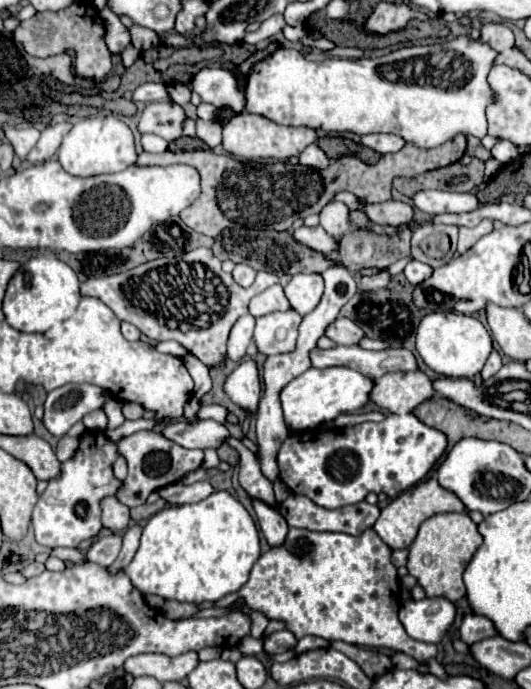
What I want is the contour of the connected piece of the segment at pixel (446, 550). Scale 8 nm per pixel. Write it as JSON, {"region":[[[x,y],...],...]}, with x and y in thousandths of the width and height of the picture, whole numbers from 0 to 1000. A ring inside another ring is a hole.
{"region":[[[829,745],[810,753],[802,753],[791,762],[787,779],[772,791],[768,806],[768,832],[787,840],[787,846],[798,852],[806,866],[840,866],[847,872],[866,872],[878,864],[878,852],[870,846],[870,832],[878,820],[885,817],[889,806],[908,788],[908,776],[900,774],[900,765],[881,750],[881,745]],[[810,806],[814,817],[798,820],[795,808]]]}

